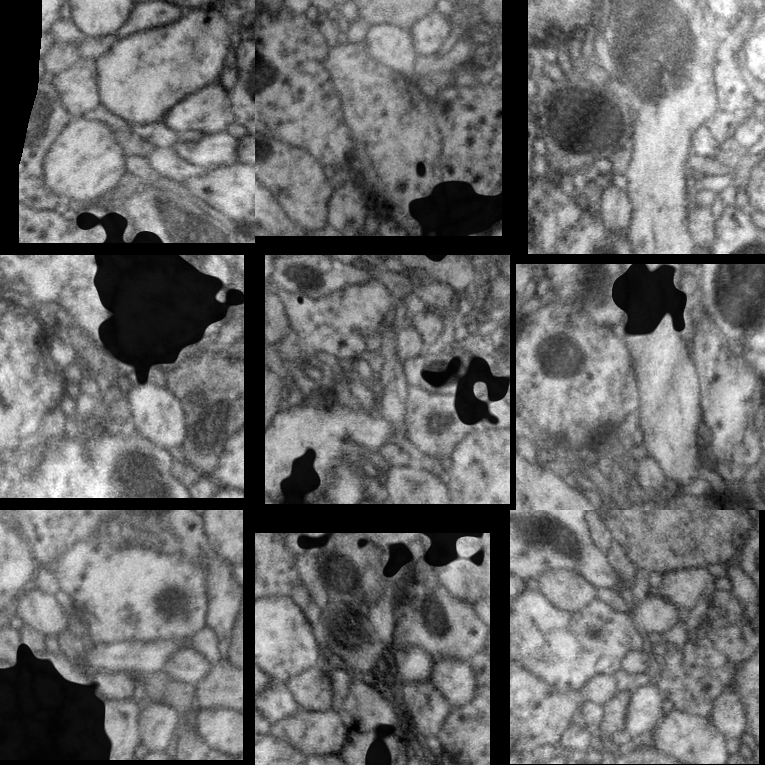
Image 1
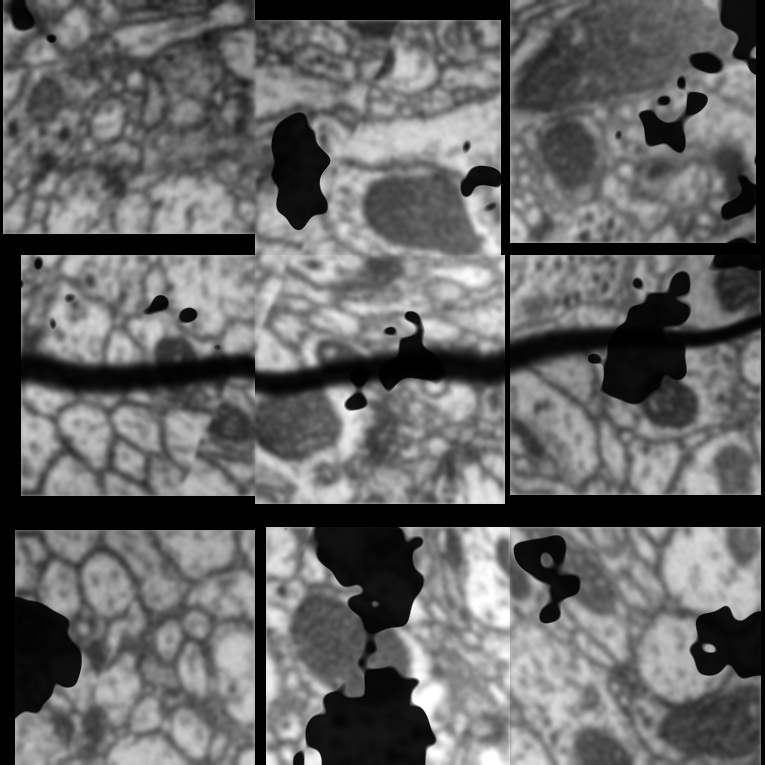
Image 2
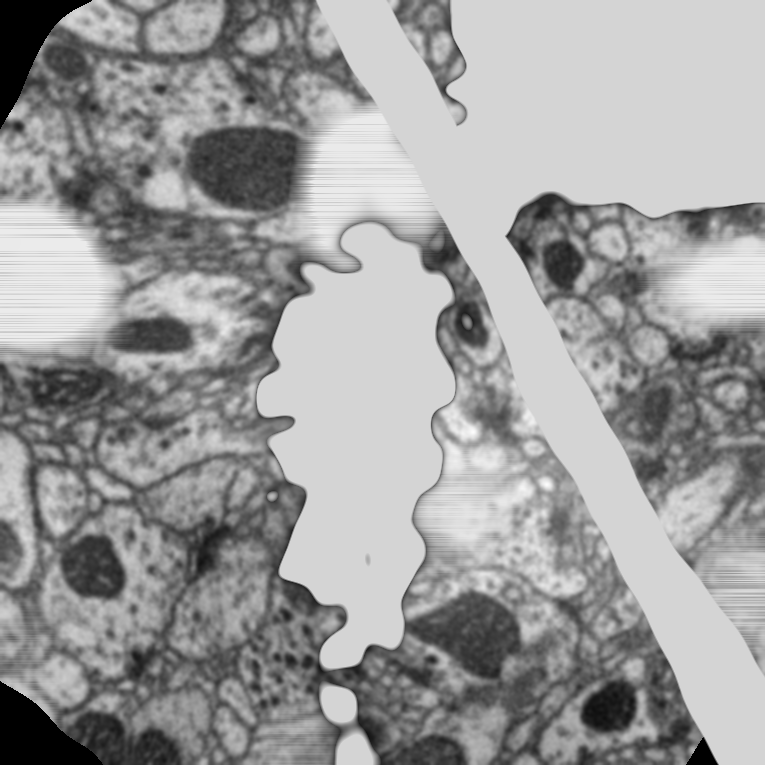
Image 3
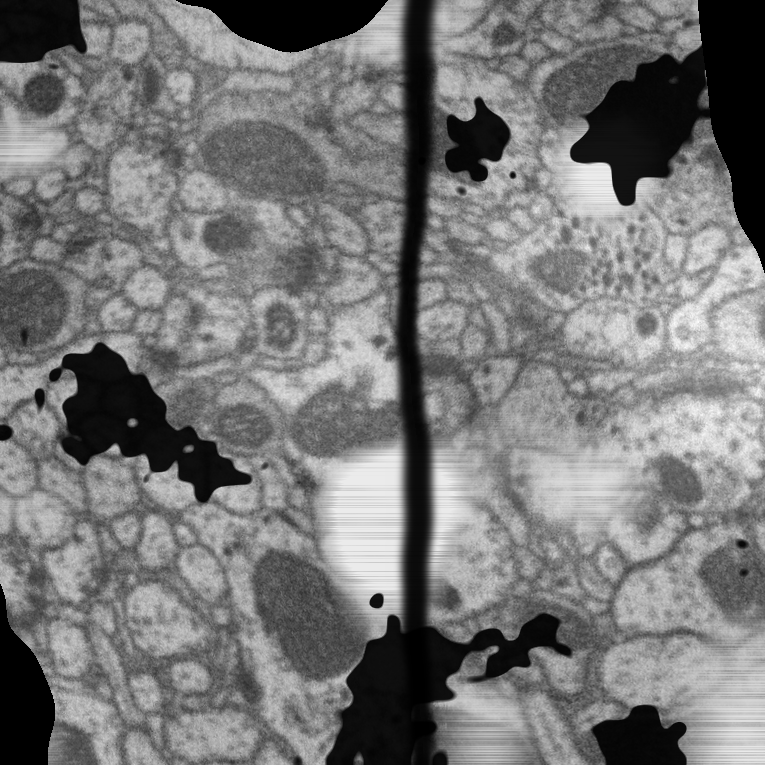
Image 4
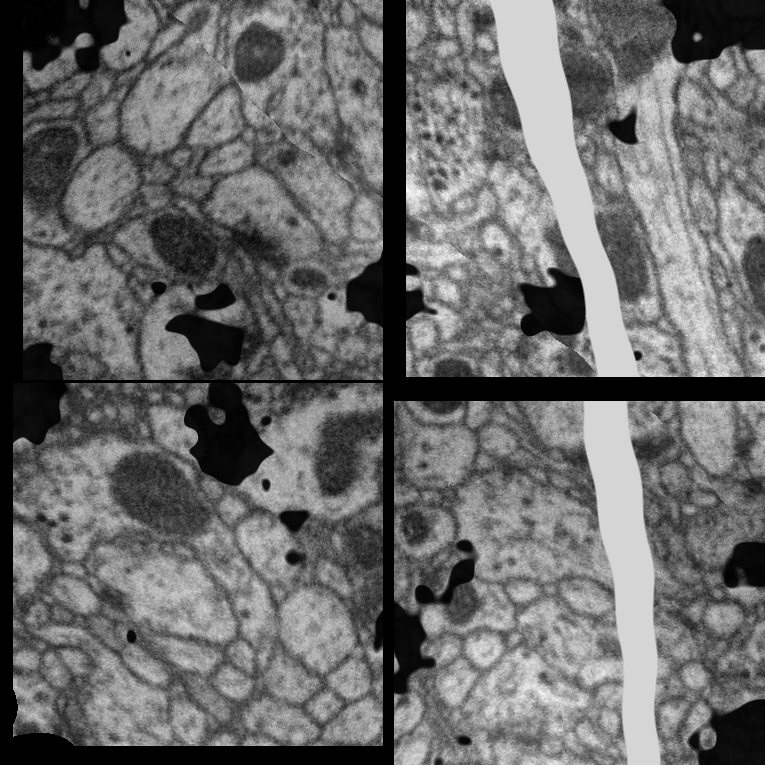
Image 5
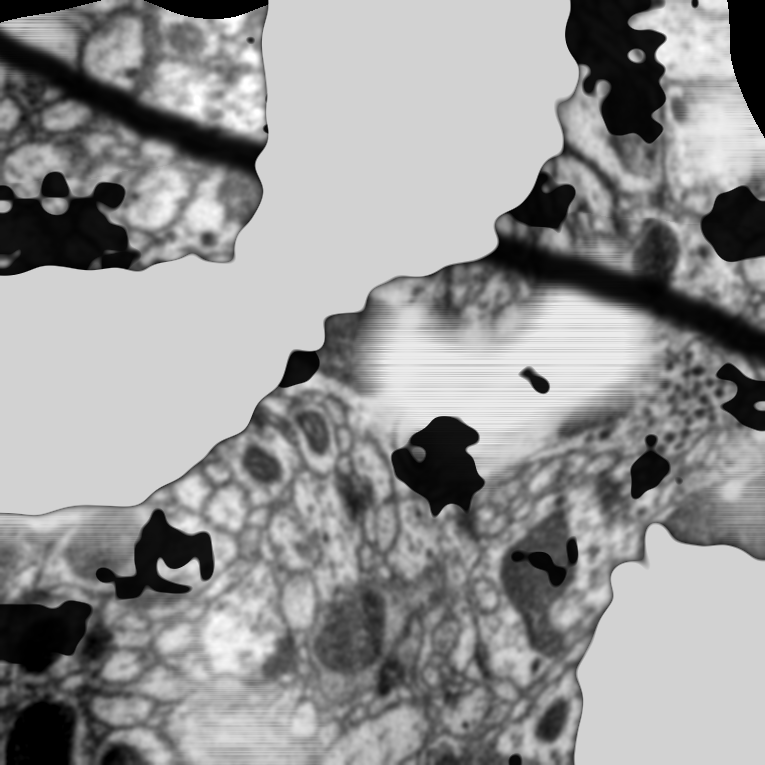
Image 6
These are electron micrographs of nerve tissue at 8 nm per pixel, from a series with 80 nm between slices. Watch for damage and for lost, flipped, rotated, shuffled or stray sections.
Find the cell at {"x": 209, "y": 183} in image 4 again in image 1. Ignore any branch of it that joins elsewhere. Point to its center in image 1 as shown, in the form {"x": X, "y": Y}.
{"x": 567, "y": 590}

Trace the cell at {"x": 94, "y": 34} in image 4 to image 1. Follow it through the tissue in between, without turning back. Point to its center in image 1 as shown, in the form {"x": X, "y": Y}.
{"x": 728, "y": 715}

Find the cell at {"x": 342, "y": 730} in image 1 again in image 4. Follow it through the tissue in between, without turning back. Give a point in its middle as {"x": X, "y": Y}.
{"x": 33, "y": 427}

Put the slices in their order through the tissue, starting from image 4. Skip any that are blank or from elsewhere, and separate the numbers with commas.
4, 6, 3, 2, 5, 1

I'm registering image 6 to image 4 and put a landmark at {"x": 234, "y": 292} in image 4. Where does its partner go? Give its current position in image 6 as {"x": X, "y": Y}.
{"x": 299, "y": 484}

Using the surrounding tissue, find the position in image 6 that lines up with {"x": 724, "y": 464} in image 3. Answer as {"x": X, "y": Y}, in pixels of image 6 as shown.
{"x": 355, "y": 739}

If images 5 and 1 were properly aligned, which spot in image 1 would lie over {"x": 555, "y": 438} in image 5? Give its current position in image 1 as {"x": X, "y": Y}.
{"x": 551, "y": 422}

